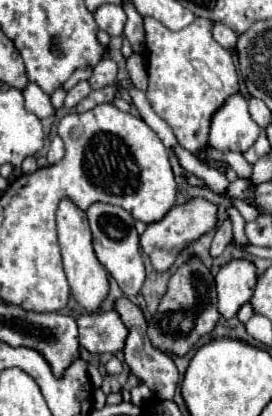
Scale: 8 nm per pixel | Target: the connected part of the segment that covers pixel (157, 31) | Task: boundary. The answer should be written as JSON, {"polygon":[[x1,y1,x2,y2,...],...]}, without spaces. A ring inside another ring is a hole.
{"polygon":[[144,17,146,31,146,71,148,89,146,97,152,109,172,127,178,143,194,153,208,149,208,133,212,113,224,105,224,101,240,93,238,73,230,53,220,47,212,37,212,21,196,19,182,31,170,31,160,21]]}

